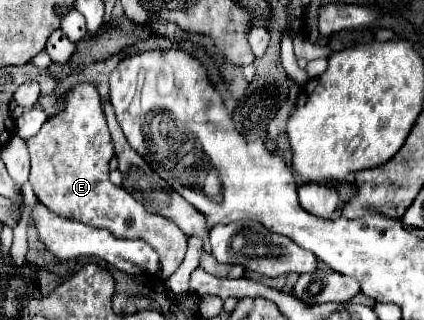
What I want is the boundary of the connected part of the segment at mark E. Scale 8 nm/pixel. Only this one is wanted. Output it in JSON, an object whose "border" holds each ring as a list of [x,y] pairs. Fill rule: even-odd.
{"border":[[[80,83],[74,85],[72,89],[66,91],[66,109],[60,115],[50,117],[44,127],[41,127],[40,133],[26,140],[26,145],[30,155],[30,183],[34,187],[34,193],[38,195],[38,201],[44,201],[44,205],[48,209],[54,209],[54,213],[58,215],[66,215],[68,219],[86,223],[90,227],[100,227],[100,229],[108,229],[114,235],[122,237],[122,239],[144,239],[146,243],[150,243],[158,255],[160,255],[160,263],[162,263],[162,279],[166,281],[182,263],[184,253],[186,253],[186,235],[178,229],[178,225],[158,213],[150,213],[146,211],[146,207],[132,199],[122,187],[116,187],[110,183],[108,179],[108,163],[114,155],[114,145],[110,139],[110,131],[106,125],[106,117],[100,105],[100,93],[96,89],[96,85],[88,85],[88,83]]]}

